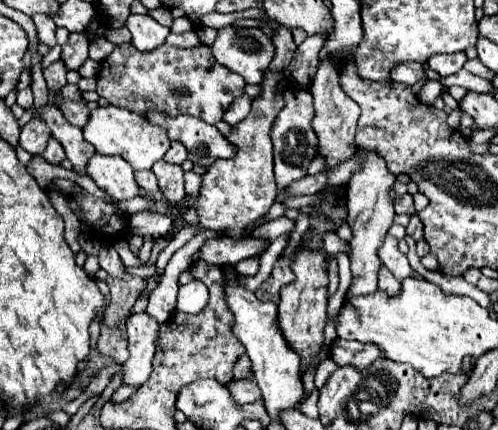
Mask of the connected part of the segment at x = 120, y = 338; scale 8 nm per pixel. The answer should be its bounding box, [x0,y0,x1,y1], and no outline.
[96,270,144,364]

